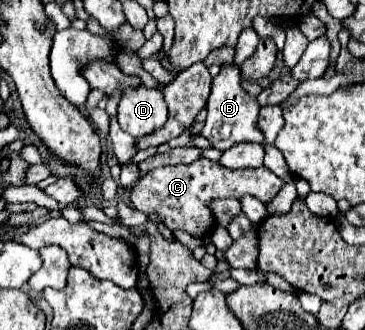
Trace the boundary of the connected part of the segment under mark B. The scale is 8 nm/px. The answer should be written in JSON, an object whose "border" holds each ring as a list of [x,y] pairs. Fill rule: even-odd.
{"border":[[[234,64],[222,66],[220,74],[212,82],[212,92],[210,92],[210,98],[206,104],[208,118],[202,128],[202,136],[208,138],[210,144],[222,152],[240,142],[264,144],[264,134],[260,134],[258,122],[256,122],[258,108],[260,108],[258,100],[254,96],[250,96],[248,92],[244,92],[240,86],[240,70]]]}

